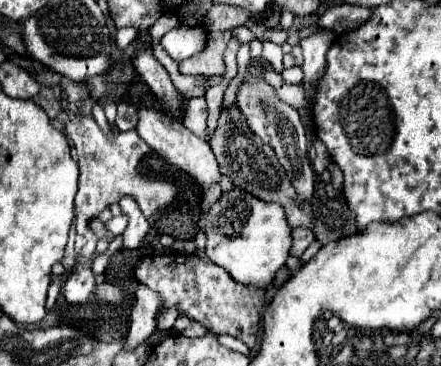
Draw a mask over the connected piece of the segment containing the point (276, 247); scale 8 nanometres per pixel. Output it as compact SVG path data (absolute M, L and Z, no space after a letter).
M233 189L211 207L201 225L207 231L207 257L215 265L227 269L239 285L267 289L275 273L285 267L291 249L291 227L277 203L265 203L251 193Z

